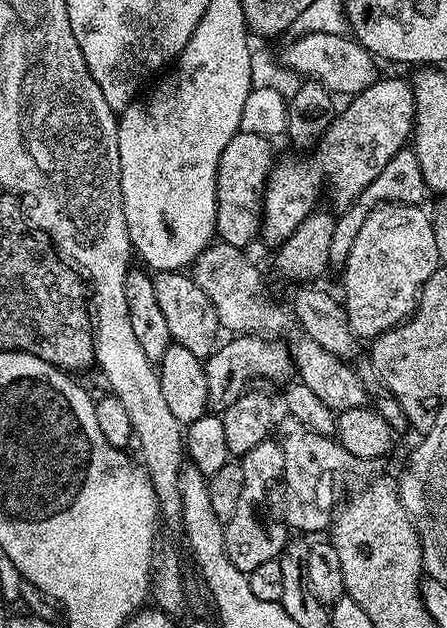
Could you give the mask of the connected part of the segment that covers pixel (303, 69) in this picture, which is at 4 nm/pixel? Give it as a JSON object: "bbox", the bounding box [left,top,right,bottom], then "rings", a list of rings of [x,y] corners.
{"bbox":[285,32,377,96],"rings":[[[303,32],[298,37],[299,39],[288,48],[287,59],[285,59],[286,65],[294,70],[296,75],[319,82],[324,89],[335,96],[360,94],[377,81],[376,59],[362,44],[346,33],[308,34]]]}

